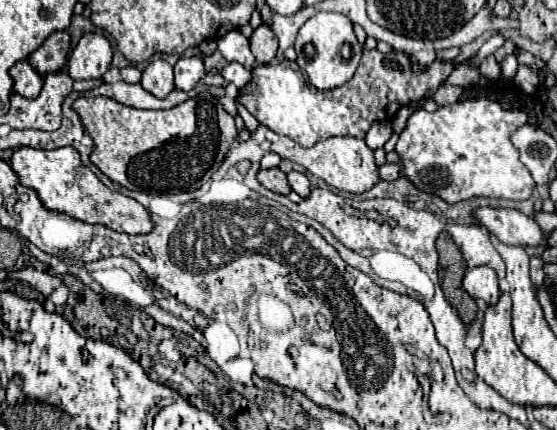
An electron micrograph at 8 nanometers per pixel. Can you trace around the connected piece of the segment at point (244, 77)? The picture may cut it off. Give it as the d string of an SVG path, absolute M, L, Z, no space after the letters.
M230 62L224 70L222 70L222 76L224 76L224 80L226 82L232 82L232 84L236 84L236 88L244 88L248 82L250 82L250 72L242 66L242 64L238 64L238 62Z

